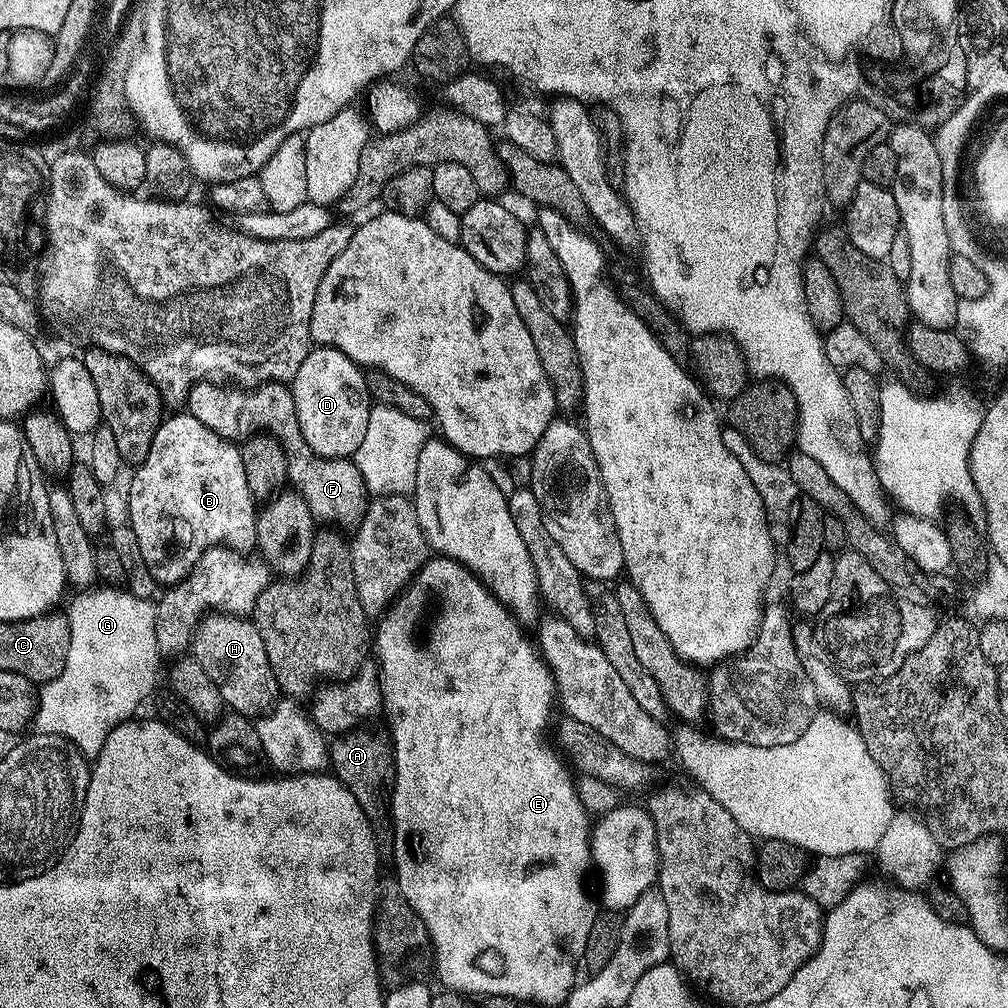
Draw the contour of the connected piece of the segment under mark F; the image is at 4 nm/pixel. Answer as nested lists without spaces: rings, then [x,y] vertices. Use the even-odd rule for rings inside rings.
[[[199,380],[188,391],[186,412],[187,415],[198,418],[202,426],[214,430],[214,434],[224,440],[236,442],[257,432],[267,432],[278,438],[278,442],[282,442],[282,450],[286,450],[288,455],[287,483],[299,492],[317,521],[333,520],[336,523],[333,525],[336,526],[352,526],[364,516],[370,503],[370,493],[362,482],[355,463],[348,458],[322,458],[314,454],[310,446],[306,446],[306,438],[302,438],[298,426],[292,390],[287,383],[265,382],[255,386],[233,386],[228,382]]]

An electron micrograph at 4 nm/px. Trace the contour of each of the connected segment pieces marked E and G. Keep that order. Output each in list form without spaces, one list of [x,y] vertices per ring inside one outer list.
[[[437,555],[435,558],[425,560],[416,575],[409,581],[407,587],[384,609],[379,617],[378,623],[374,628],[374,660],[378,665],[378,679],[380,682],[380,702],[382,705],[382,716],[388,719],[388,728],[392,731],[390,735],[390,747],[392,749],[392,767],[394,769],[390,781],[392,787],[392,860],[396,863],[396,884],[400,887],[399,895],[417,912],[422,918],[422,922],[426,922],[426,930],[432,939],[432,950],[434,953],[434,972],[445,989],[461,994],[471,994],[480,996],[480,998],[489,996],[509,996],[519,1002],[525,1000],[533,1000],[536,1004],[554,1004],[560,1006],[567,998],[568,993],[572,991],[577,983],[576,964],[581,963],[584,947],[586,946],[586,938],[590,934],[590,926],[594,926],[594,918],[598,911],[598,904],[588,897],[588,888],[584,885],[584,879],[588,876],[588,868],[593,867],[592,863],[592,829],[590,823],[590,814],[584,809],[584,803],[580,797],[580,789],[577,781],[572,780],[572,772],[564,765],[565,757],[555,752],[548,745],[548,740],[544,735],[548,732],[548,723],[552,720],[552,703],[553,706],[558,700],[558,691],[556,688],[556,679],[552,676],[551,669],[548,668],[547,661],[544,660],[540,653],[539,647],[535,643],[532,644],[524,637],[524,632],[521,621],[513,615],[512,611],[505,606],[503,601],[499,599],[491,590],[489,590],[483,580],[476,576],[466,566],[462,566],[456,560],[452,560],[449,556]]]
[[[96,586],[76,594],[72,605],[66,609],[66,615],[70,626],[66,666],[58,678],[39,689],[34,728],[45,736],[60,736],[68,740],[85,758],[95,758],[109,734],[124,721],[133,719],[137,715],[136,707],[153,695],[156,659],[162,656],[156,641],[156,606],[152,600],[140,600],[123,587]]]

